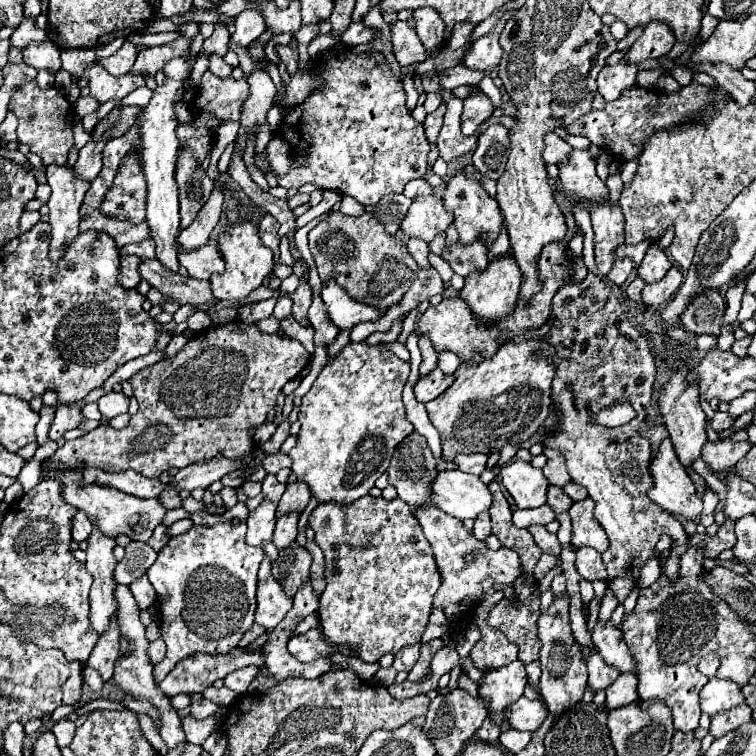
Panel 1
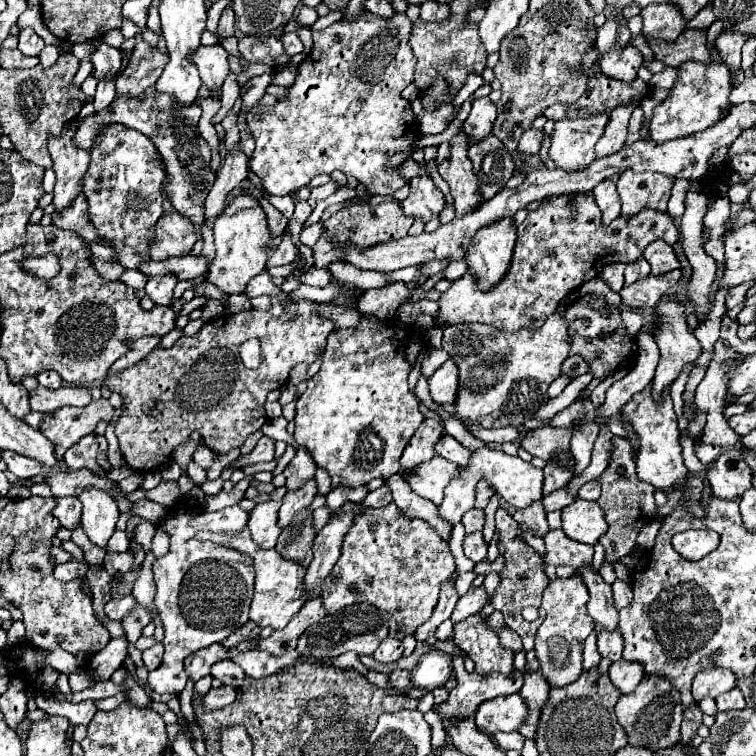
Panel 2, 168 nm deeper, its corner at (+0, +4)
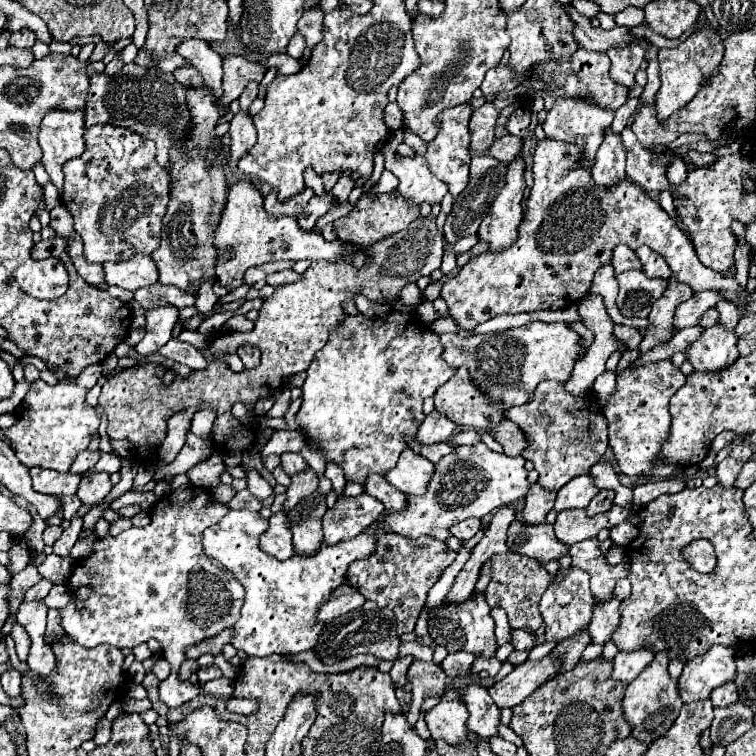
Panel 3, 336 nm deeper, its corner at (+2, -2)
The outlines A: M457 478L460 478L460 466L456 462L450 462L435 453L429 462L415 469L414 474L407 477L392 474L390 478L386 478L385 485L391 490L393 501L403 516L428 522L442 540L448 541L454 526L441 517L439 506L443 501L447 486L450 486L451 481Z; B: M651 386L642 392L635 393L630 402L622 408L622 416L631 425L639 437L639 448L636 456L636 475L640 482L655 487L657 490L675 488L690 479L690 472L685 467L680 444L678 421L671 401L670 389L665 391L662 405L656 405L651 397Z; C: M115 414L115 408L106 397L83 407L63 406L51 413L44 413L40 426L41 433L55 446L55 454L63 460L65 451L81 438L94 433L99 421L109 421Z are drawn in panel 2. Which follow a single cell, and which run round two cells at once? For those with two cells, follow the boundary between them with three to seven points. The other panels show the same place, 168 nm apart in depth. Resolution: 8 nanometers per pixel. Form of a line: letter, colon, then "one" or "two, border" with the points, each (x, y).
A: two, border (405, 477), (404, 479), (417, 494), (430, 499), (438, 506)
B: one
C: one

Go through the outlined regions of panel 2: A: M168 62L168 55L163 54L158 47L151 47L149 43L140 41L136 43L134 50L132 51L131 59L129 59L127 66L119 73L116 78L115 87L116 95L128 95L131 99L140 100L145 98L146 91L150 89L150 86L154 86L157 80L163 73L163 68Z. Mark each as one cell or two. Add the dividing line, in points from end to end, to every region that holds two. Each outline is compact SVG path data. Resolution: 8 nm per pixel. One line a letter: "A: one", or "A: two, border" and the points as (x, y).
A: one

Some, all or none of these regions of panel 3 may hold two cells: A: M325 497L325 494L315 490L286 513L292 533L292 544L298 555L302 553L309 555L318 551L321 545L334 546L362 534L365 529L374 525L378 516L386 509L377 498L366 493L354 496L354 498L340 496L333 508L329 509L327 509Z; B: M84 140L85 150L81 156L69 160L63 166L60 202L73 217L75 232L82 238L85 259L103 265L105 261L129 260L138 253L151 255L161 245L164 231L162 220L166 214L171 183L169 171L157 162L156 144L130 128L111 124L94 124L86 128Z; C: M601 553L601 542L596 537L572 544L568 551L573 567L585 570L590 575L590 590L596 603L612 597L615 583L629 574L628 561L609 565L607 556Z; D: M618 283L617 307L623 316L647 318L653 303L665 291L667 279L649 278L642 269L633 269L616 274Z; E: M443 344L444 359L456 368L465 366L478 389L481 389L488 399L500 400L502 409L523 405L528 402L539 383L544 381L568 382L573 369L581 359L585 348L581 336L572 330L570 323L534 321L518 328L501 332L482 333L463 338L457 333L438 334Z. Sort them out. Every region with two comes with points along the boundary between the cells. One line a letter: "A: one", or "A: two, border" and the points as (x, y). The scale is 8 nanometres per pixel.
A: two, border (328, 509), (321, 519), (324, 544)
B: one
C: one
D: one
E: one

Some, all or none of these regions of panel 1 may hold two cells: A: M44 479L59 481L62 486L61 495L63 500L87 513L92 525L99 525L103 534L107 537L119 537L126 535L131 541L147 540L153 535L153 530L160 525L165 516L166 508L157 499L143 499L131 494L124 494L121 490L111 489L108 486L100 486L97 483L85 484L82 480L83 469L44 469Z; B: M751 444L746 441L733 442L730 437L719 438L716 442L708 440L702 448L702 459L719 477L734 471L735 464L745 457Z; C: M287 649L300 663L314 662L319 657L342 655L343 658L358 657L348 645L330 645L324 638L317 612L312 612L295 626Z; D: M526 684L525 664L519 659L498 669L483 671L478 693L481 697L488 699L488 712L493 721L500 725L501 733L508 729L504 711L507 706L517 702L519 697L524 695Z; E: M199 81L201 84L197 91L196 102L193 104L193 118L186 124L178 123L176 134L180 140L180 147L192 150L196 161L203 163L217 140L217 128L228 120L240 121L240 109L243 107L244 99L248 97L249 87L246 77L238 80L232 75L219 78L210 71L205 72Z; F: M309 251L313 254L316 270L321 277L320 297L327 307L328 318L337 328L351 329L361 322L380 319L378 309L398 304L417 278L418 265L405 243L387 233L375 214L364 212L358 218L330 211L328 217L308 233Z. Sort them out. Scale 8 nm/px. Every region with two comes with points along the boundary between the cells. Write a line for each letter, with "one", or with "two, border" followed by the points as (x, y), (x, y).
A: one
B: one
C: two, border (319, 627), (311, 627), (307, 631), (291, 637)
D: one
E: one
F: two, border (322, 281), (331, 278), (357, 301), (362, 301), (377, 309)

